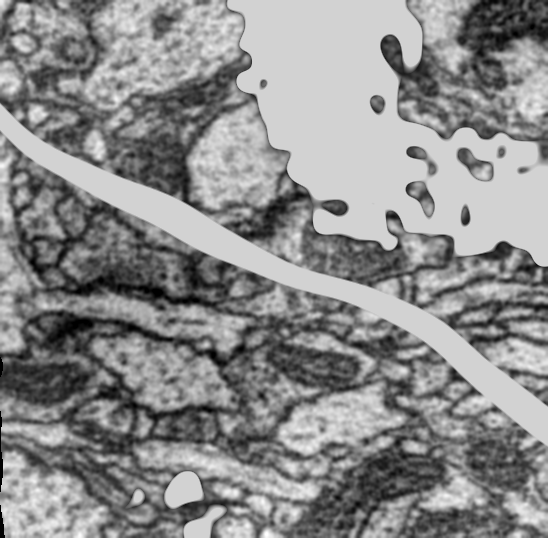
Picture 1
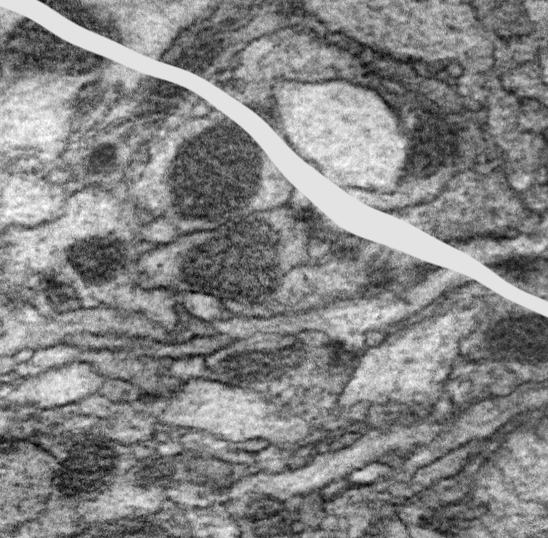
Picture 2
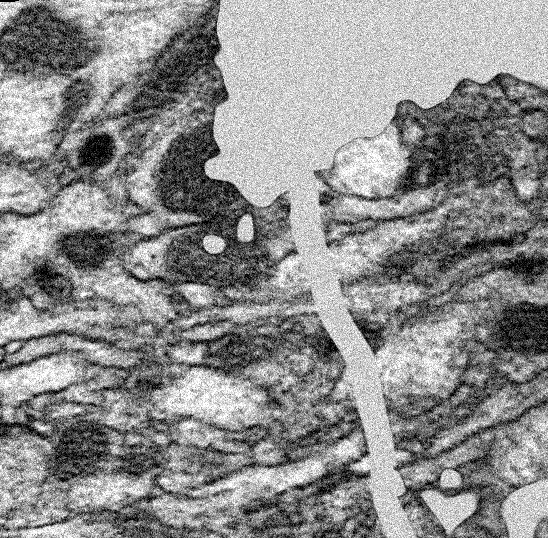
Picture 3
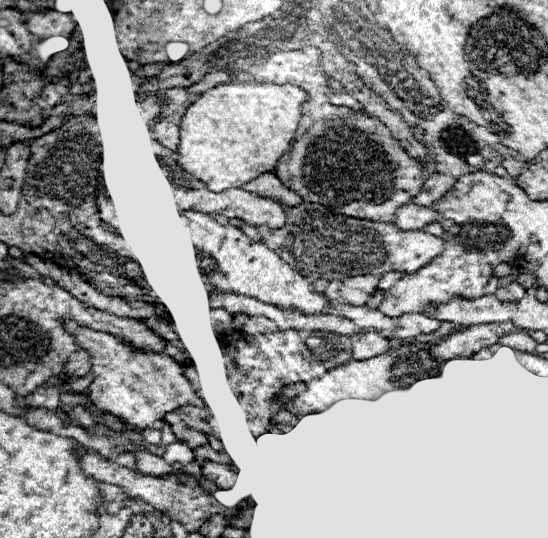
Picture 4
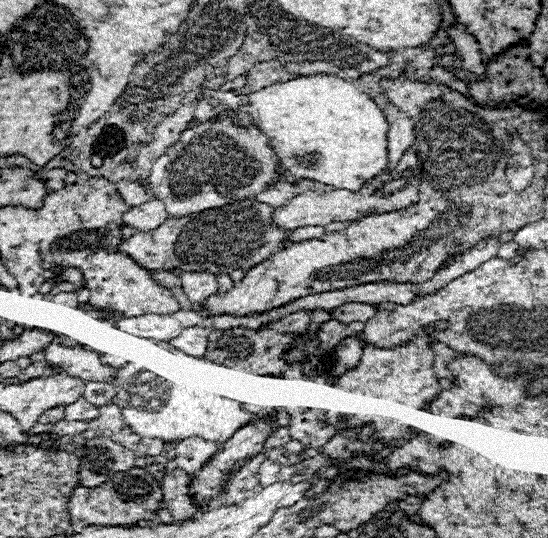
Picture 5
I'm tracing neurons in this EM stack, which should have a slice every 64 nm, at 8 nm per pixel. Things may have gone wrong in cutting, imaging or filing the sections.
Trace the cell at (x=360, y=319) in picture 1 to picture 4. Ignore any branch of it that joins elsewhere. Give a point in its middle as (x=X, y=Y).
(x=357, y=290)

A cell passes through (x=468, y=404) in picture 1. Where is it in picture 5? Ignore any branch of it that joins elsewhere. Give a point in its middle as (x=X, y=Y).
(x=81, y=411)

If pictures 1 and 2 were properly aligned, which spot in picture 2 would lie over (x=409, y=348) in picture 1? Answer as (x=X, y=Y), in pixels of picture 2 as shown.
(x=173, y=347)

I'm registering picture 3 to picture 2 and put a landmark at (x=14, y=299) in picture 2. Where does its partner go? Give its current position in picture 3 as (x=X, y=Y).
(x=8, y=289)

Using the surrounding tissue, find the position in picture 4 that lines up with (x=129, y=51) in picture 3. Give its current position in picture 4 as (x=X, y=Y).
(x=425, y=45)

